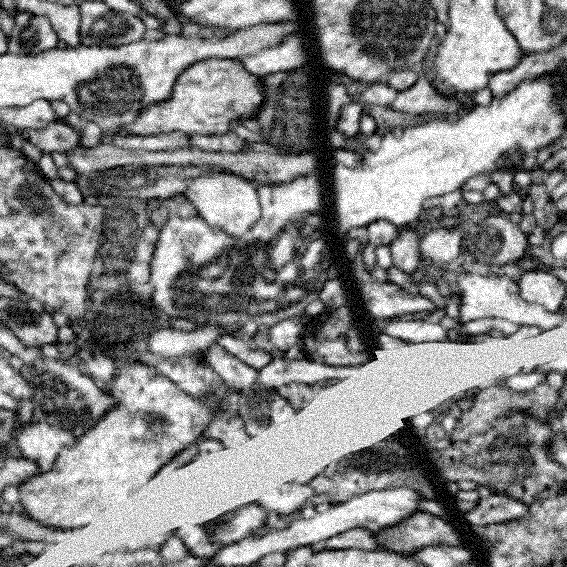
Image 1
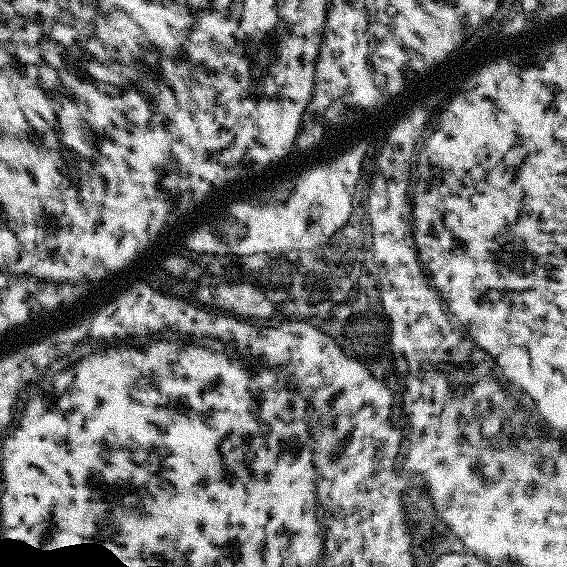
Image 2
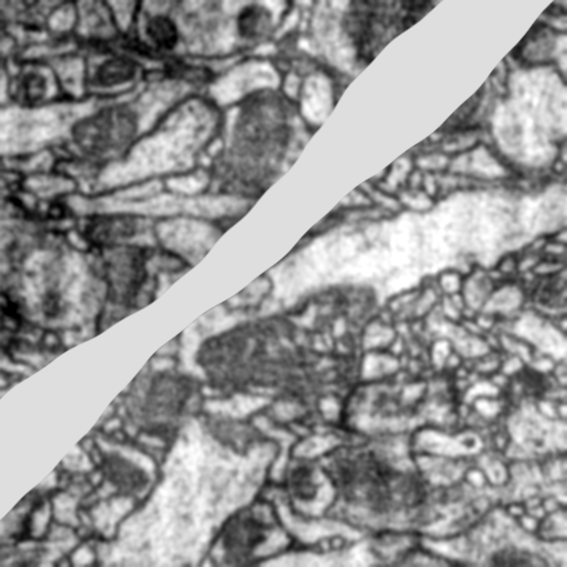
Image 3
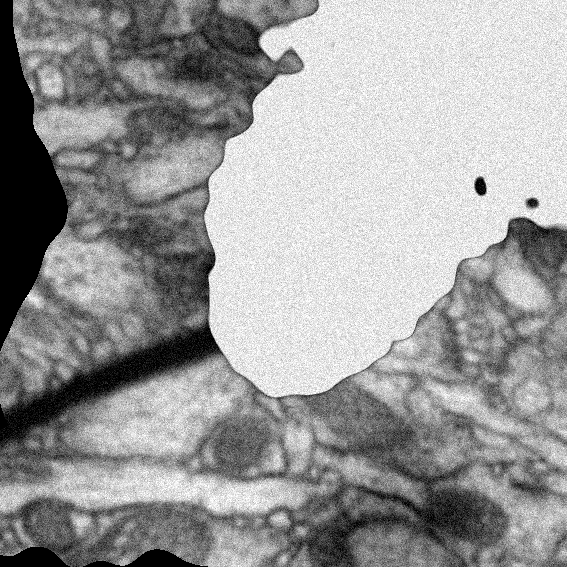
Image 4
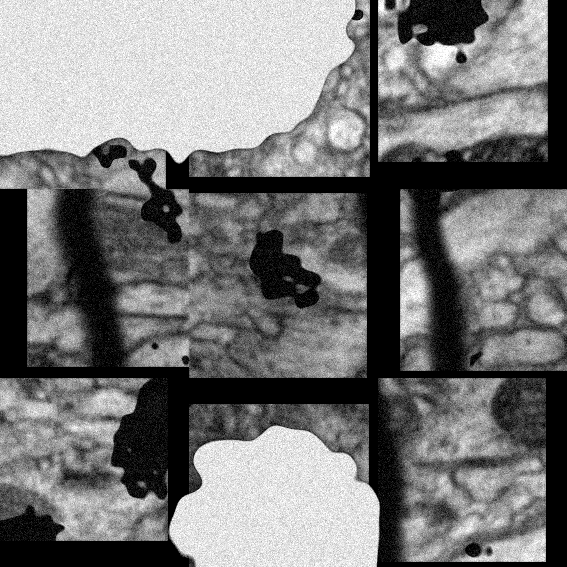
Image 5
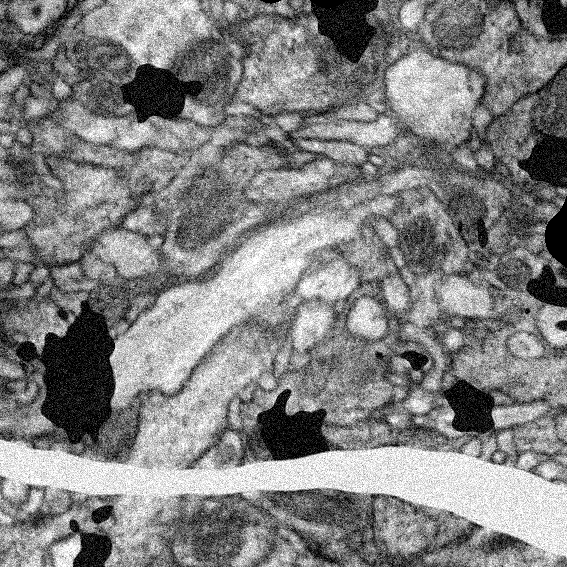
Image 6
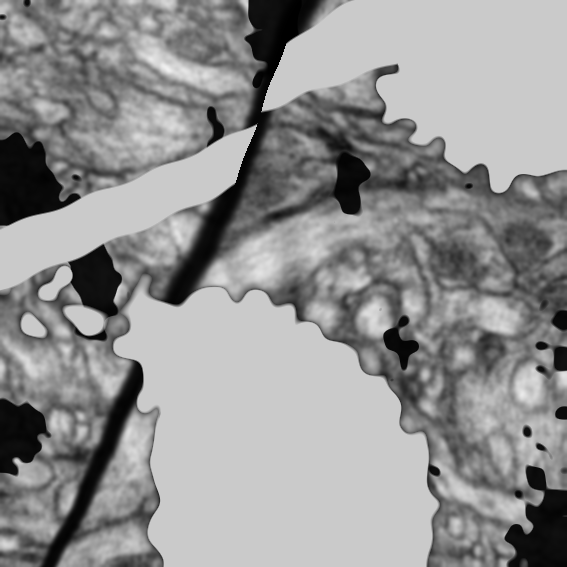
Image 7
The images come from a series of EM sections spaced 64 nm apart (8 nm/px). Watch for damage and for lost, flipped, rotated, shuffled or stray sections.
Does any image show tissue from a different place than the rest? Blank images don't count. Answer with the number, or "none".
2

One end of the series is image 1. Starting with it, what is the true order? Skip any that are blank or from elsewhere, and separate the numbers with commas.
1, 3, 4, 5, 7, 6

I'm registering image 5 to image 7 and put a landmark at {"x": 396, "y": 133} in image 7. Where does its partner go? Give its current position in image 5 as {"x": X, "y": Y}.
{"x": 506, "y": 478}

